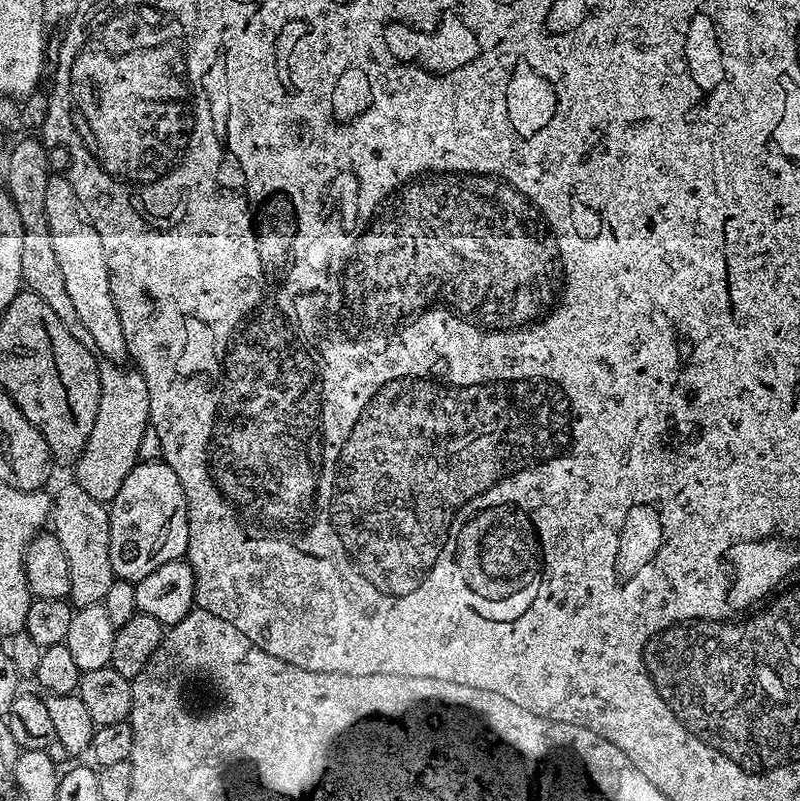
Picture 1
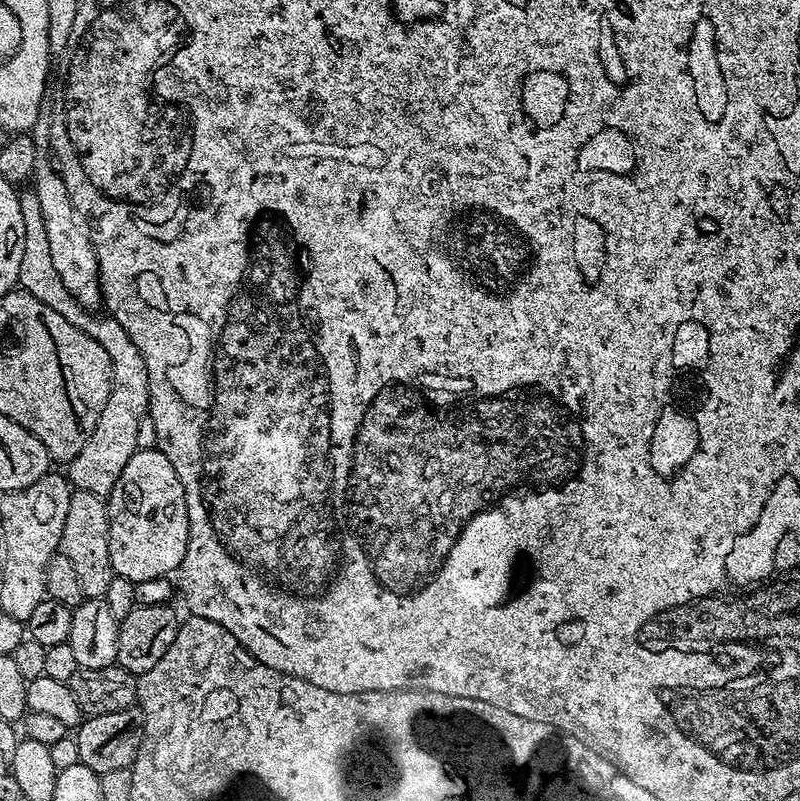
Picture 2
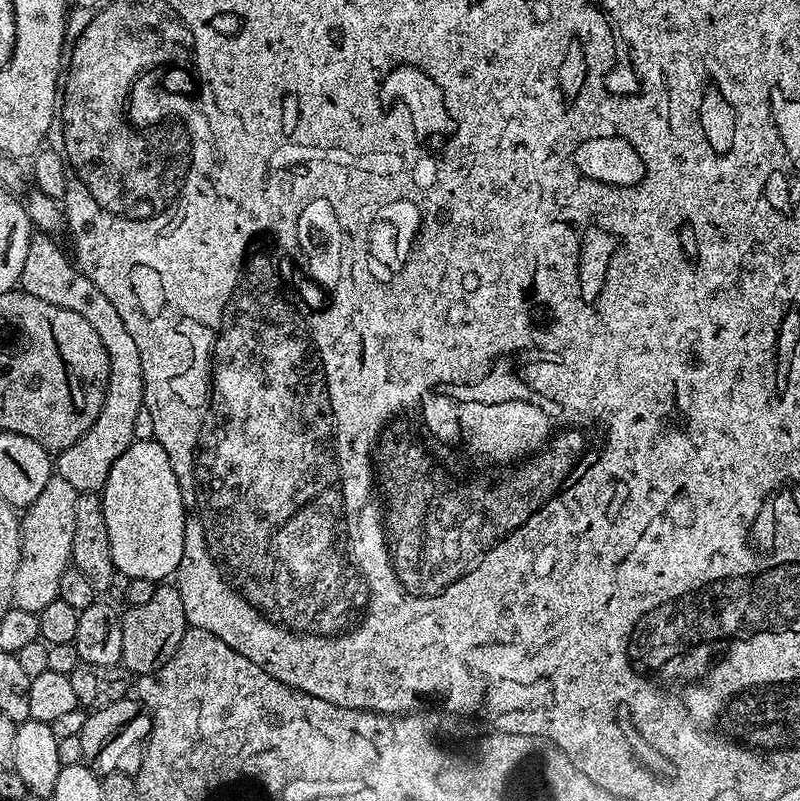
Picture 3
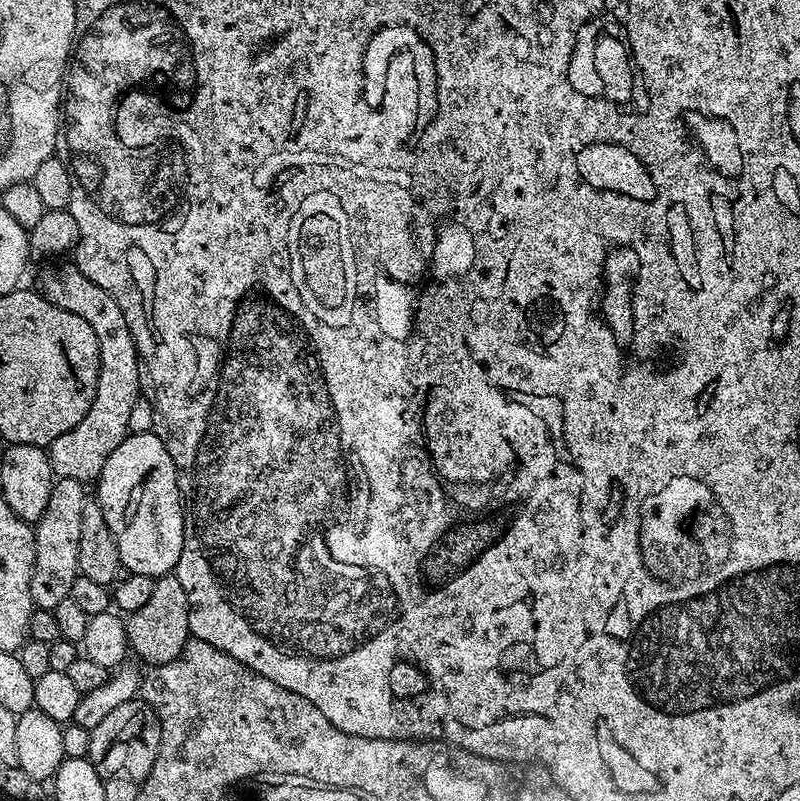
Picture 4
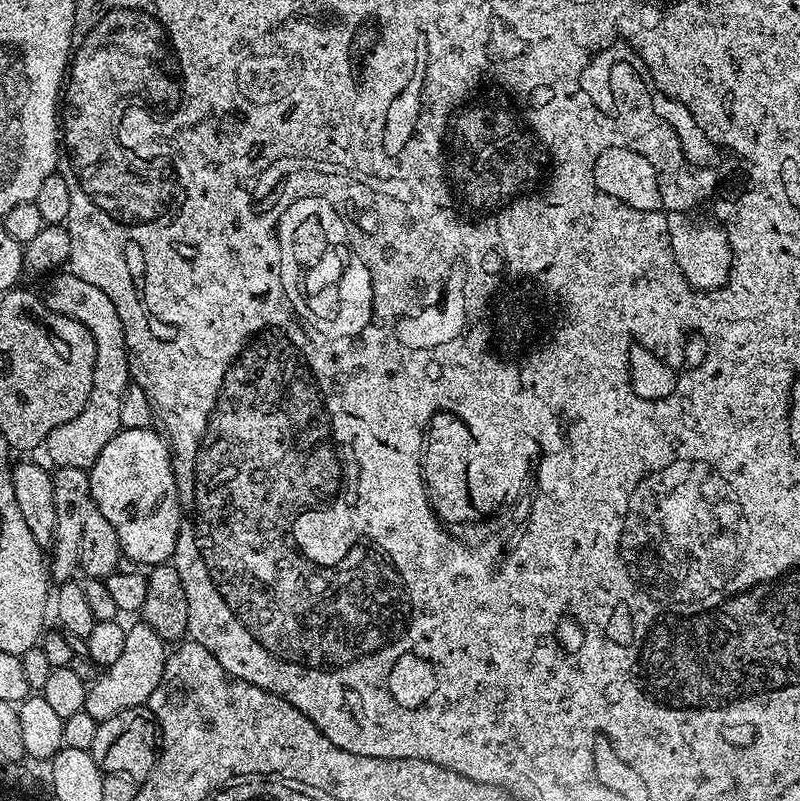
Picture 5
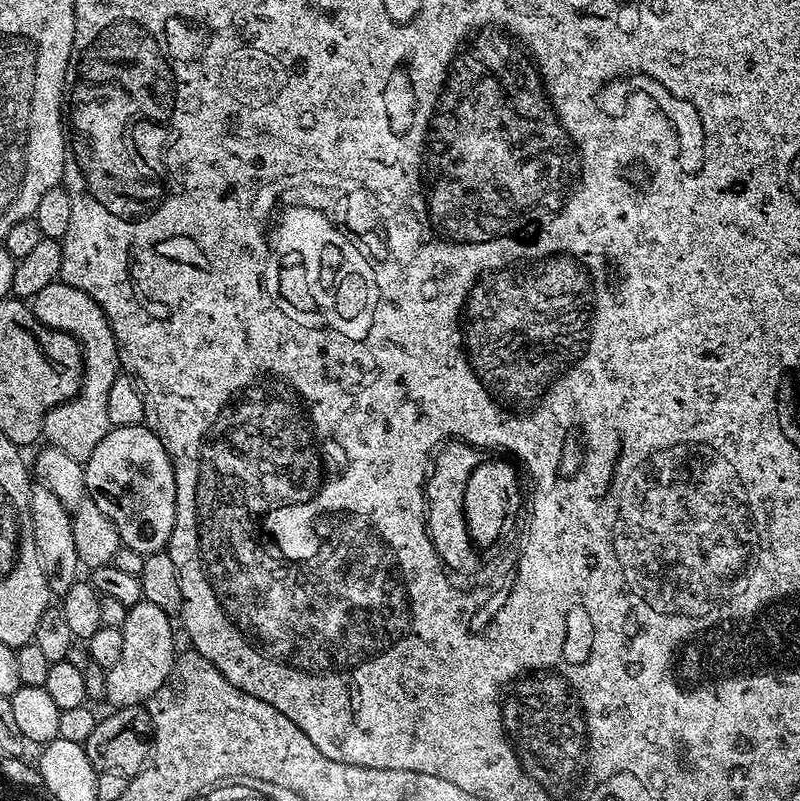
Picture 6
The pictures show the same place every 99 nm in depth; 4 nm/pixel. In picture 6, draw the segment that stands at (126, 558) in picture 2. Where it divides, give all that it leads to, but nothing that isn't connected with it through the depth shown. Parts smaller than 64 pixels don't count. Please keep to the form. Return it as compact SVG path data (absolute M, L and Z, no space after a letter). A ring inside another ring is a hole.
M139 424L138 426L122 426L121 428L111 427L108 429L106 438L102 438L102 442L98 442L98 446L94 449L94 454L90 454L90 458L83 461L84 477L86 478L86 490L88 491L87 499L94 502L94 506L98 506L98 510L102 510L102 514L106 514L106 518L110 518L110 522L114 522L114 526L120 535L120 543L130 550L138 550L145 557L151 552L162 552L168 547L168 539L174 530L174 518L176 517L176 479L174 478L174 466L172 458L168 455L168 451L164 448L164 441L151 427Z

